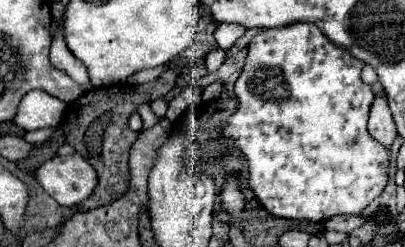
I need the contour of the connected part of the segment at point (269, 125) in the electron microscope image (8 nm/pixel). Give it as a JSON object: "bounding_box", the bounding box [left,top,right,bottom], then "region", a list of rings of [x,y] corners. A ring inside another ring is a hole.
{"bounding_box":[201,23,389,221],"region":[[[299,23],[299,25],[287,25],[283,29],[267,29],[259,31],[253,41],[249,43],[249,55],[247,63],[235,83],[235,95],[239,97],[239,109],[233,113],[227,123],[221,127],[225,143],[215,143],[213,147],[205,147],[201,153],[201,159],[219,159],[221,153],[227,149],[227,141],[235,141],[235,149],[239,149],[247,157],[247,167],[249,167],[249,185],[255,191],[257,199],[261,205],[275,217],[285,217],[285,219],[305,219],[305,221],[327,221],[335,215],[357,215],[361,213],[385,187],[387,183],[387,161],[389,161],[389,149],[379,145],[369,133],[367,133],[367,115],[373,105],[373,91],[367,83],[361,81],[359,73],[363,69],[363,63],[357,61],[353,55],[349,55],[347,49],[341,49],[333,45],[315,25],[311,23]]]}

